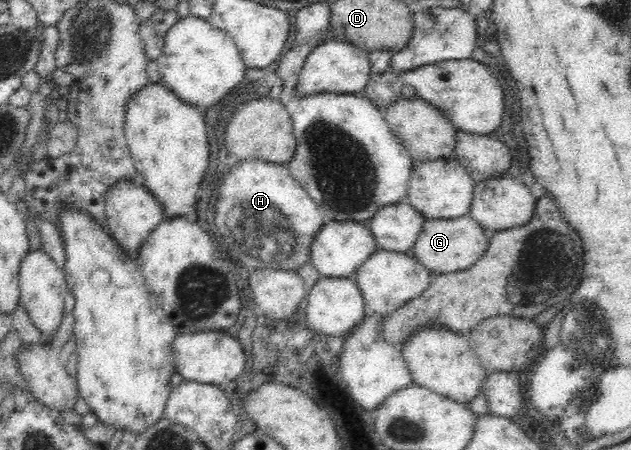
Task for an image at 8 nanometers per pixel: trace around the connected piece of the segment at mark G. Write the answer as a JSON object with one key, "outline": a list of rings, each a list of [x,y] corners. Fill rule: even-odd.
{"outline":[[[468,214],[455,219],[424,219],[408,254],[434,274],[455,273],[473,265],[487,249],[490,232]]]}

